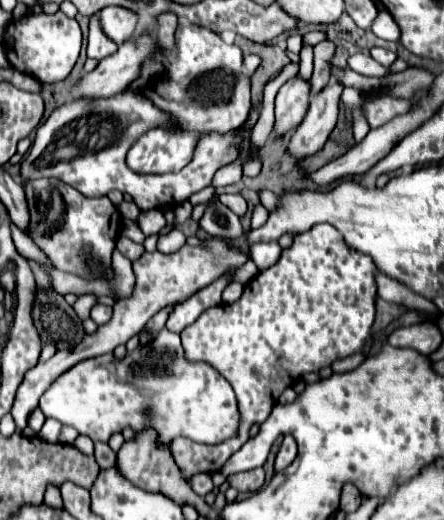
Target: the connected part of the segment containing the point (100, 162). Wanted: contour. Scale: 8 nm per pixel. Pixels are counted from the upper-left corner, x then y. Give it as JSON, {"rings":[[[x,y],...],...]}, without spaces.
{"rings":[[[129,90],[97,100],[75,98],[55,108],[53,114],[37,128],[31,152],[21,164],[21,182],[27,184],[29,180],[37,178],[59,178],[87,196],[107,196],[111,190],[131,194],[141,210],[151,210],[159,206],[179,206],[185,200],[189,200],[191,194],[209,186],[219,168],[239,158],[241,146],[247,136],[241,128],[235,128],[227,134],[209,132],[199,138],[193,158],[183,170],[153,176],[133,172],[125,162],[131,142],[135,142],[139,136],[153,128],[169,130],[169,124],[175,122],[167,112],[157,108],[143,94],[135,94]]]}

